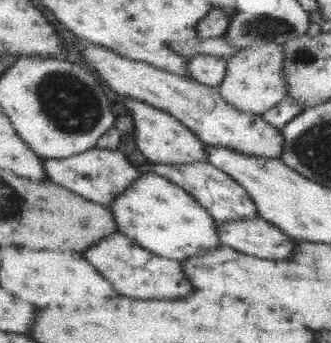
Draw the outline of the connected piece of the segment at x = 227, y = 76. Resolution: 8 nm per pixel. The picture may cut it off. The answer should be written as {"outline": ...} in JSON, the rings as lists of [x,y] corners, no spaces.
{"outline":[[[260,43],[240,49],[226,60],[222,82],[216,87],[218,94],[230,106],[245,113],[260,115],[286,98],[286,79],[282,75],[282,43]]]}

